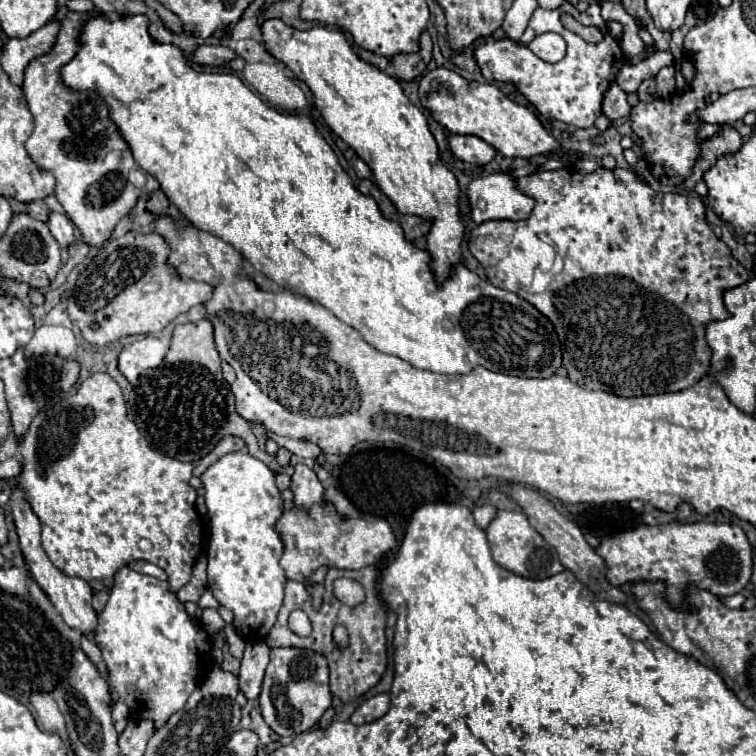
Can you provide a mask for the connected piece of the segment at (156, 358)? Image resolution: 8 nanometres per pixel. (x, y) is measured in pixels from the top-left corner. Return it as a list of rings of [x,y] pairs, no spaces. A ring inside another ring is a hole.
[[[146,335],[140,341],[134,341],[130,347],[126,347],[120,353],[118,367],[126,375],[128,381],[136,381],[140,373],[144,373],[150,367],[158,367],[168,351],[168,345],[160,339]]]

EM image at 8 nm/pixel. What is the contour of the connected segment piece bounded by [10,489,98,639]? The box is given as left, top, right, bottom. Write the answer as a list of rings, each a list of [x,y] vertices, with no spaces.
[[[14,489],[12,497],[10,497],[10,507],[12,507],[12,515],[14,515],[14,523],[16,523],[16,531],[18,531],[18,537],[20,537],[20,549],[22,549],[22,555],[24,555],[24,561],[28,565],[28,571],[32,575],[32,579],[42,587],[42,591],[48,595],[48,599],[52,601],[52,605],[56,607],[56,611],[62,615],[64,623],[76,631],[80,631],[82,635],[86,637],[94,637],[94,623],[98,623],[98,617],[96,617],[96,611],[92,609],[92,589],[90,585],[84,581],[84,579],[78,579],[78,577],[68,577],[64,575],[60,569],[56,569],[46,551],[42,549],[40,545],[40,521],[38,517],[34,515],[34,511],[30,509],[30,505],[26,503],[22,491]]]

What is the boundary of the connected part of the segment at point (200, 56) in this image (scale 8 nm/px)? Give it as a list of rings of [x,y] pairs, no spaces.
[[[200,45],[194,53],[194,61],[200,65],[226,65],[236,57],[236,51],[224,45]]]

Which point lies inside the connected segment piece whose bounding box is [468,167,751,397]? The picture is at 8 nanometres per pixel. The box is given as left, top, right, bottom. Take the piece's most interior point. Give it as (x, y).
(638, 273)

